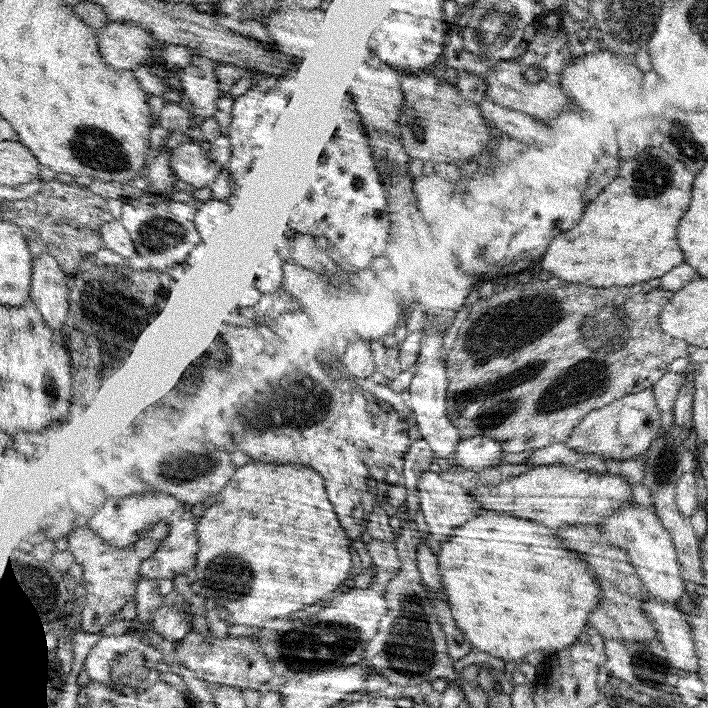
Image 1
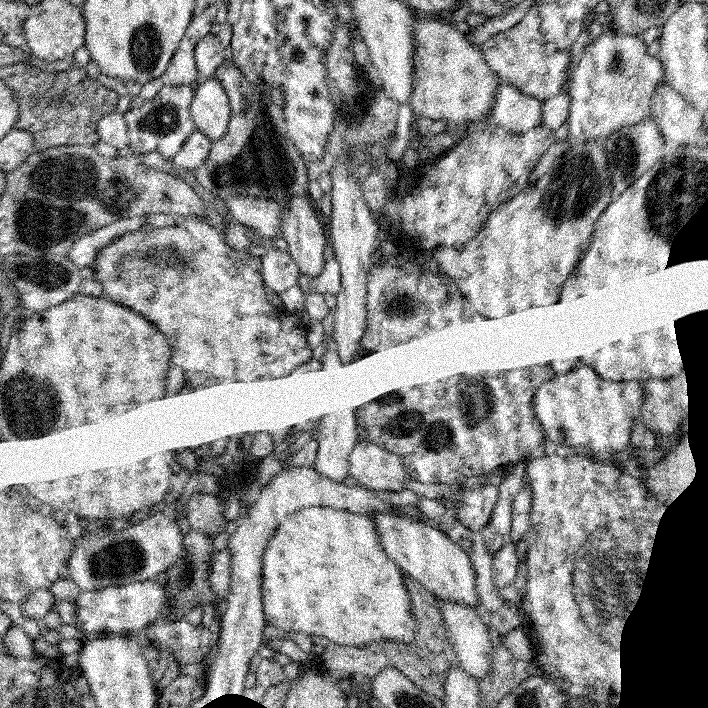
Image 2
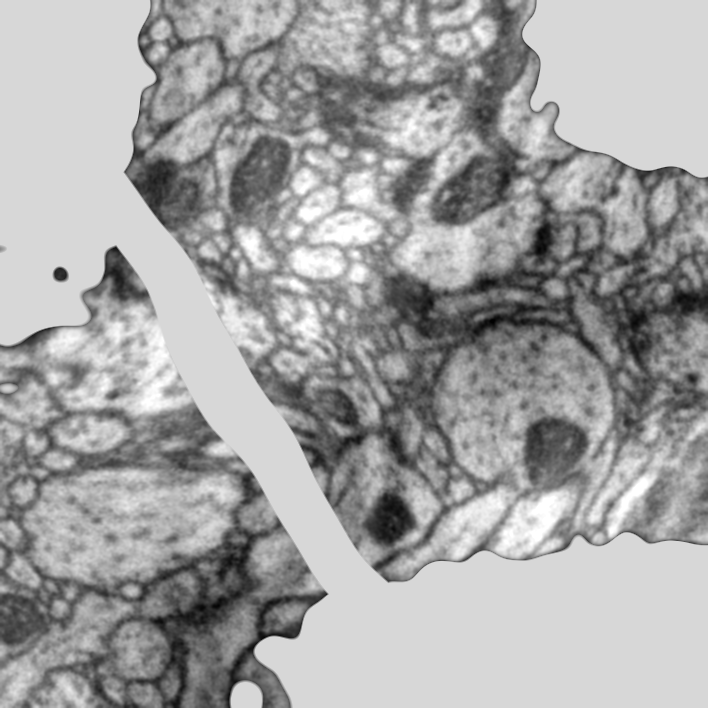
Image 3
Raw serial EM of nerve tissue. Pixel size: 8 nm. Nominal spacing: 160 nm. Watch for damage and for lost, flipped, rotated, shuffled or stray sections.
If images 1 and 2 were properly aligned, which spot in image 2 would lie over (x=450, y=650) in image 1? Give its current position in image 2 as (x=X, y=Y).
(x=206, y=606)

